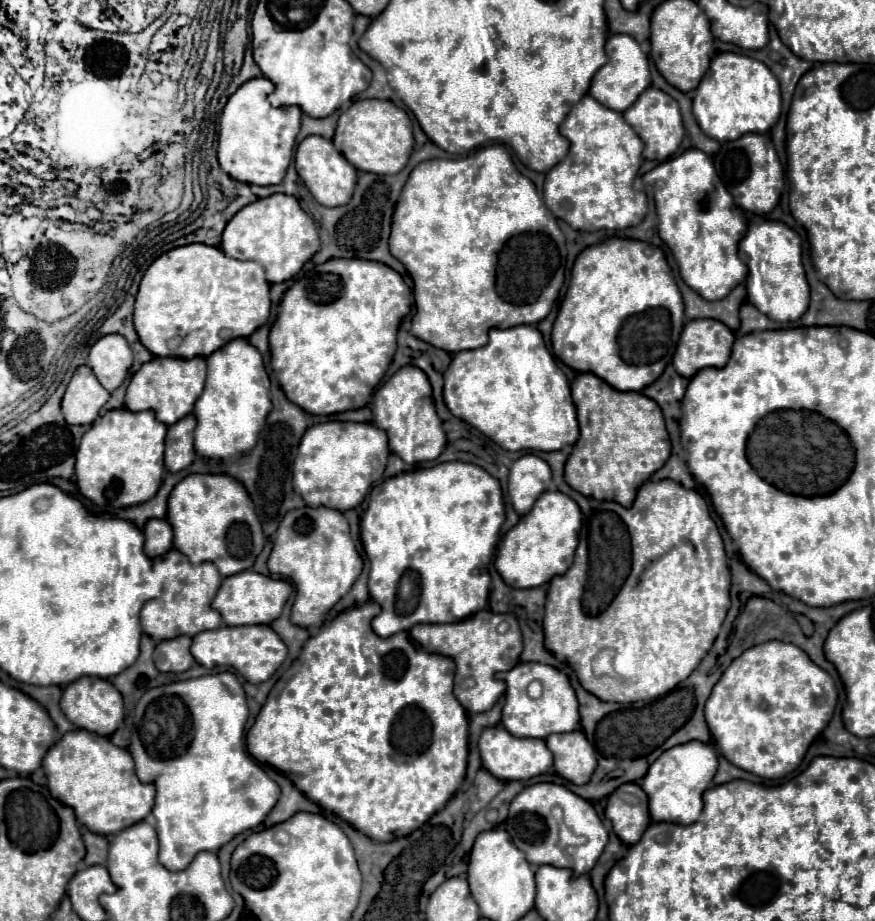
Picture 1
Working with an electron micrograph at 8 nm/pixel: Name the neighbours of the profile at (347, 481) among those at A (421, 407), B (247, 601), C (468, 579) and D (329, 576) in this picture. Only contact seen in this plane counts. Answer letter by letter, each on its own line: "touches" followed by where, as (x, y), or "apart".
A: touches (386, 435)
B: apart
C: touches (370, 489)
D: touches (325, 505)

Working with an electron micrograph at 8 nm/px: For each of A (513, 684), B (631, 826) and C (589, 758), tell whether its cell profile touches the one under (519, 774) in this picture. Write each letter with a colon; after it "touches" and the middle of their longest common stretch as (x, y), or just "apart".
A: touches (518, 736)
B: apart
C: touches (551, 754)

